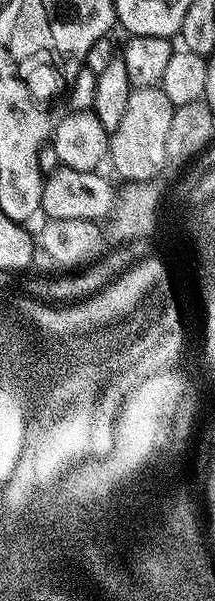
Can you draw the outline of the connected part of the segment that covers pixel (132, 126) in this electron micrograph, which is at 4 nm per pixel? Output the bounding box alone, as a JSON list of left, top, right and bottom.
[108,87,174,182]

